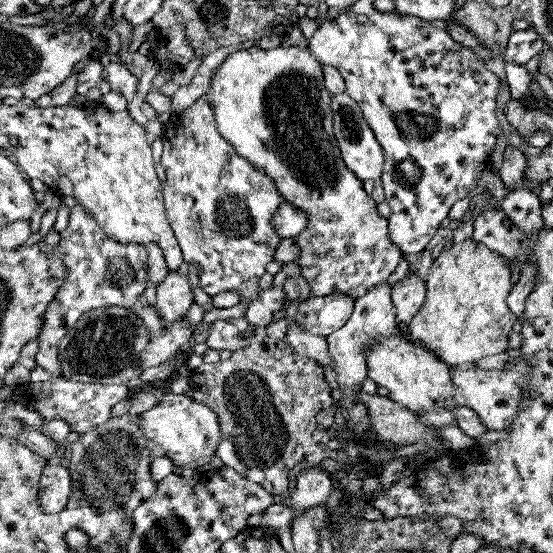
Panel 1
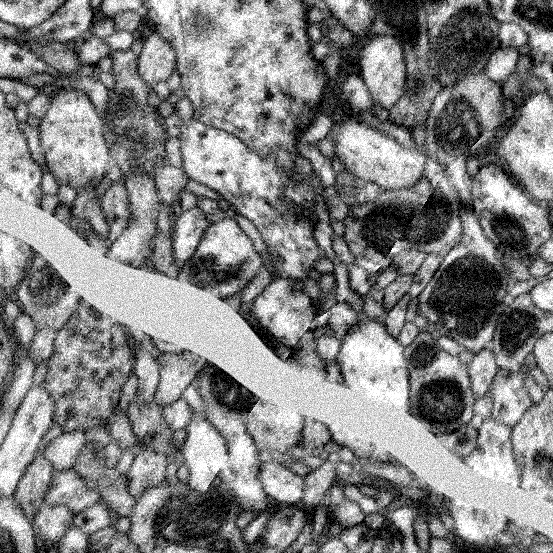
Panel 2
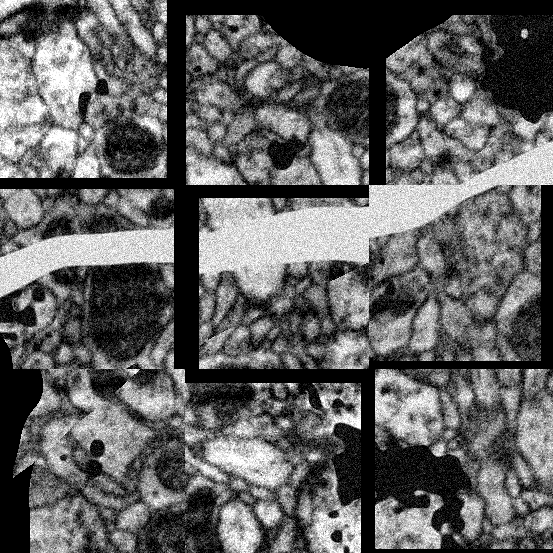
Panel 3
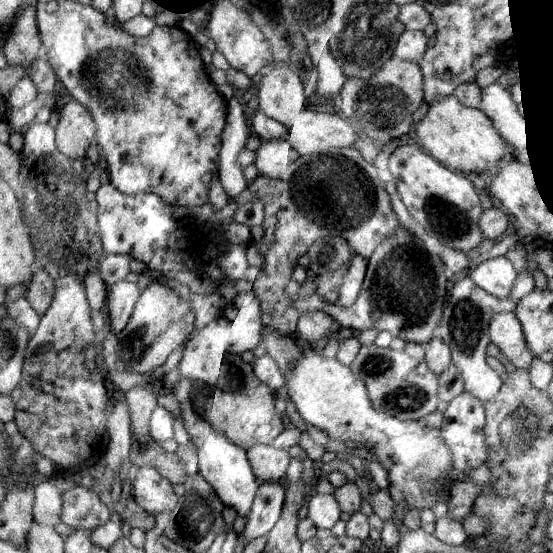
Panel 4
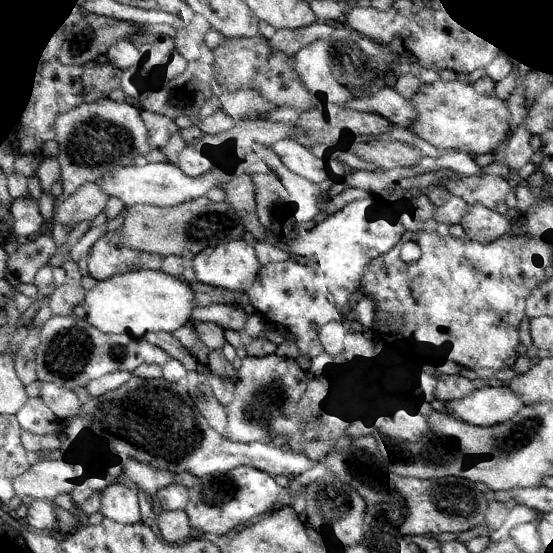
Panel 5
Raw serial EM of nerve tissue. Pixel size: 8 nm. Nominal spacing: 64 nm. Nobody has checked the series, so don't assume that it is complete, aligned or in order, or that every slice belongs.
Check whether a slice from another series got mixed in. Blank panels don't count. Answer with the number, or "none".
1

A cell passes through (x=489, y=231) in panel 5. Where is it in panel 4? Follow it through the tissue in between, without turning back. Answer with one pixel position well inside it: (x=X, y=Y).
(x=75, y=131)

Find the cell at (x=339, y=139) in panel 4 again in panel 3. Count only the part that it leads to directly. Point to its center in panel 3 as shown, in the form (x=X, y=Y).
(x=258, y=461)

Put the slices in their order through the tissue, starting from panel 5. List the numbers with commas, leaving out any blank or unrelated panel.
5, 3, 2, 4

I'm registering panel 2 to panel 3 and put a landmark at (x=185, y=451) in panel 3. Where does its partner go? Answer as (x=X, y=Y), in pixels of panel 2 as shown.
(x=428, y=165)

